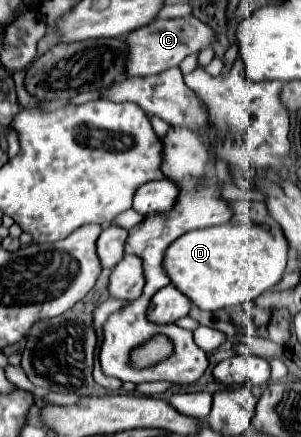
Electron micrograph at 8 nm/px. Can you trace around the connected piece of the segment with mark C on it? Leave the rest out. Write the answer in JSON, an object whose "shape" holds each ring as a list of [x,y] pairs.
{"shape":[[[194,16],[174,18],[174,20],[152,20],[152,22],[148,22],[148,26],[142,26],[140,30],[134,30],[134,34],[128,34],[124,38],[124,42],[128,42],[126,76],[160,74],[168,68],[178,66],[188,54],[200,52],[202,48],[210,46],[212,40],[214,40],[212,28]]]}

